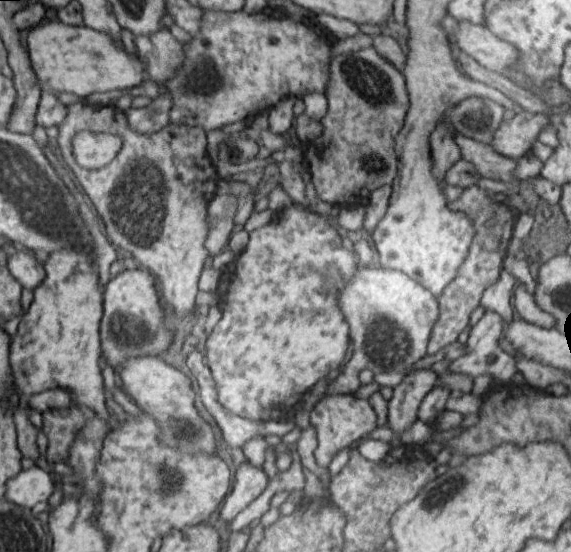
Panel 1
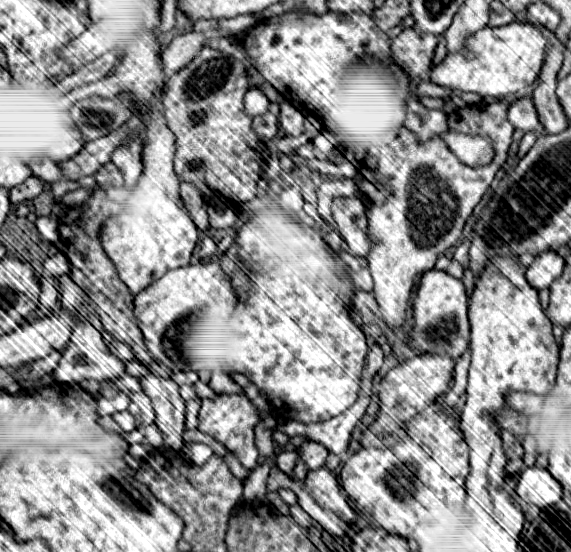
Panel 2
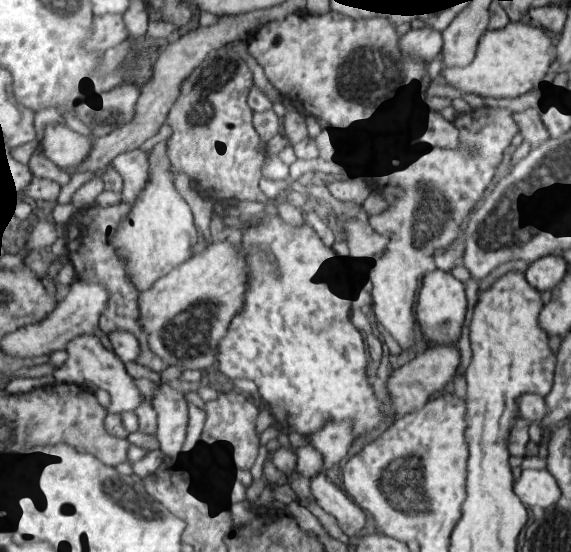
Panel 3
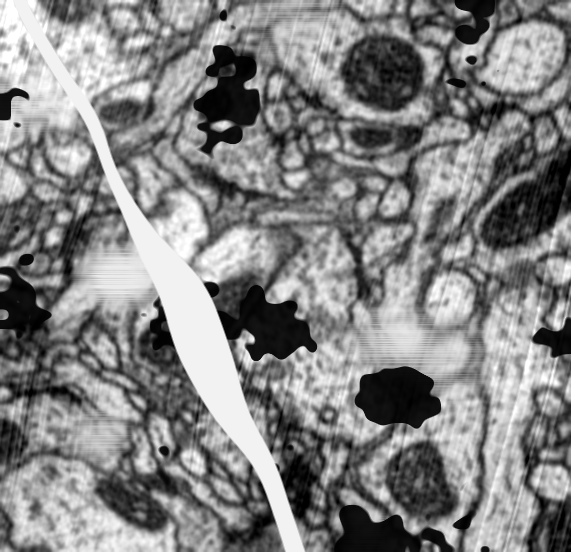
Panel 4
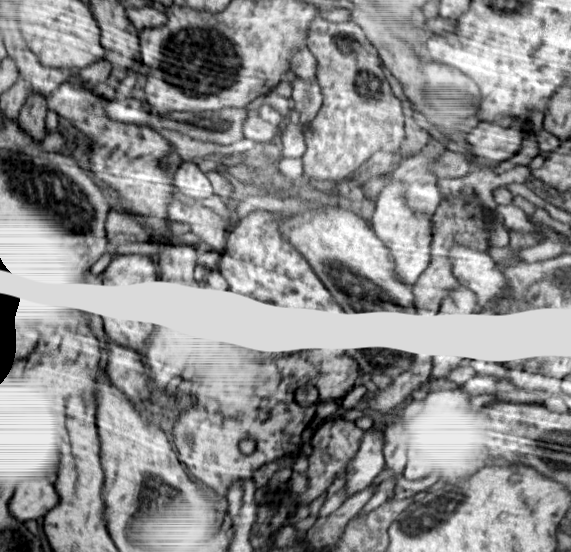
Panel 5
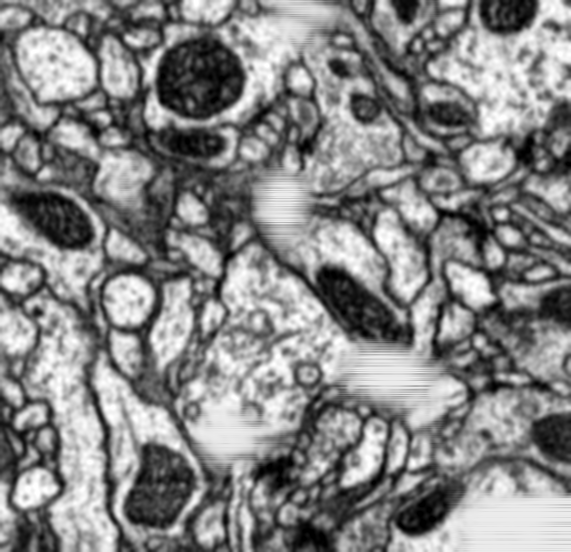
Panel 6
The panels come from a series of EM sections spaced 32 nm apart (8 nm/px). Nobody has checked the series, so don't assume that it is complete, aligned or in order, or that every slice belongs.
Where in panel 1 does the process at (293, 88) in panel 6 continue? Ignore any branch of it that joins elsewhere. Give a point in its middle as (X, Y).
(316, 104)

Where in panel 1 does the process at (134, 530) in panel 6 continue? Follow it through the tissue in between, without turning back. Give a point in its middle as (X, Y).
(148, 488)

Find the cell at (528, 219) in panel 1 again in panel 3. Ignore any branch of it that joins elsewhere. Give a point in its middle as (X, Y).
(43, 234)

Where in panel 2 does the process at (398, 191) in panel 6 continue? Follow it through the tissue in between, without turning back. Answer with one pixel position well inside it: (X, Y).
(128, 159)

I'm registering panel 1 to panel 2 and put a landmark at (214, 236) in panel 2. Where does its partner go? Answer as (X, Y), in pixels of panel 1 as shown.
(356, 236)

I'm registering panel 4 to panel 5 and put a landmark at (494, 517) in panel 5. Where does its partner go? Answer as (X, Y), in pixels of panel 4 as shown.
(73, 510)

